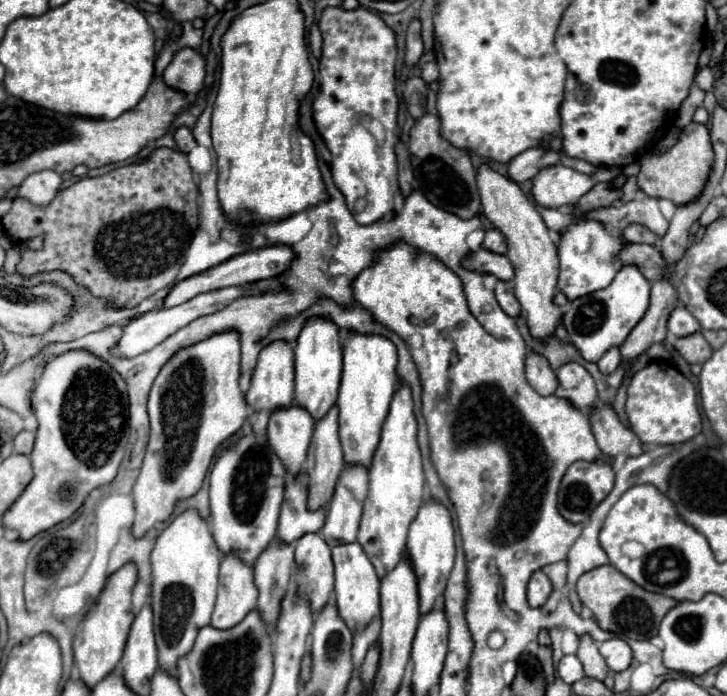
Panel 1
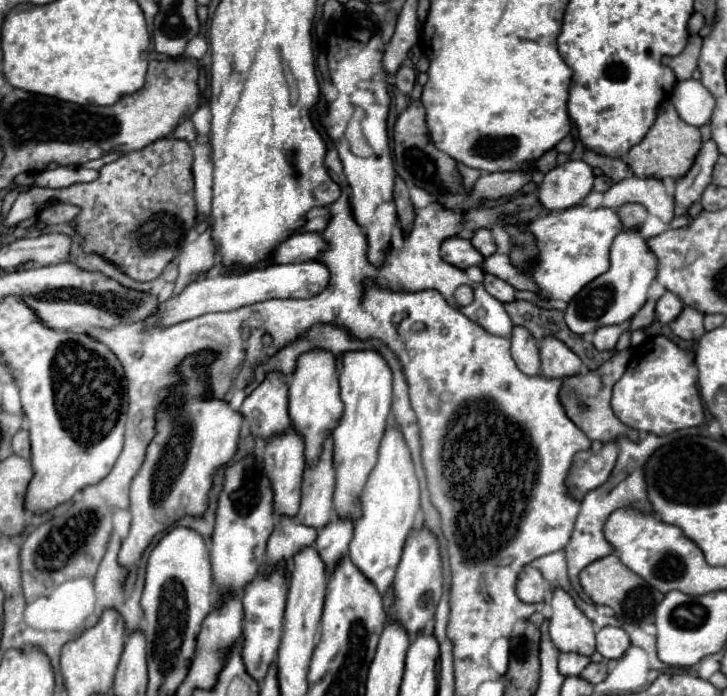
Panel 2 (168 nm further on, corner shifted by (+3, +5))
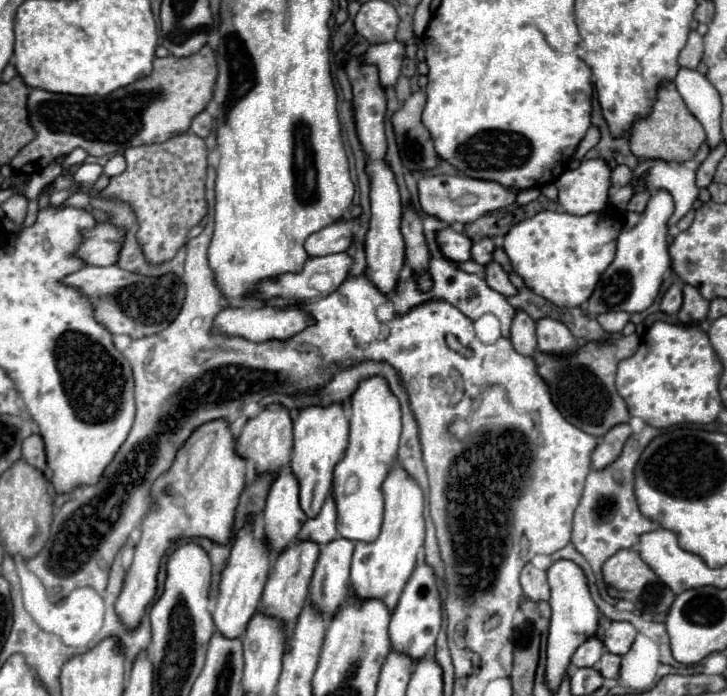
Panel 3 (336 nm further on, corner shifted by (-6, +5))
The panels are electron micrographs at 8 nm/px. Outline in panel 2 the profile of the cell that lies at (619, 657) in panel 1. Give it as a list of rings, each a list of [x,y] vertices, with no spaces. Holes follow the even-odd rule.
[[[605,626],[597,632],[597,652],[601,652],[603,658],[607,658],[607,660],[621,658],[629,646],[631,646],[631,642],[623,628]]]

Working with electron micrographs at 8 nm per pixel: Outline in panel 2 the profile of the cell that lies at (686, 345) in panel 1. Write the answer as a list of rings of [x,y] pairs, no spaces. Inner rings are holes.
[[[685,306],[683,312],[679,314],[679,318],[675,322],[671,322],[671,330],[681,340],[699,342],[701,336],[705,334],[705,330],[703,330],[703,314],[689,308],[689,306]]]

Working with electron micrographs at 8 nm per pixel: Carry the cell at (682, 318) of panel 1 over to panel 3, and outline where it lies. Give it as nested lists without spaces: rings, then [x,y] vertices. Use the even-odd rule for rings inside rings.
[[[672,284],[666,294],[662,296],[660,310],[666,314],[676,314],[682,306],[682,284]]]

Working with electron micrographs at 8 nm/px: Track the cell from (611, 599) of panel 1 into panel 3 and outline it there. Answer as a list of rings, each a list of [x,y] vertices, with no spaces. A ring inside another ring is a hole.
[[[626,548],[626,550],[620,550],[618,554],[614,554],[604,564],[604,578],[606,578],[610,596],[630,600],[636,606],[636,610],[640,610],[642,614],[644,612],[650,612],[650,614],[666,612],[666,608],[674,602],[672,590],[660,582],[660,578],[654,574],[654,570],[640,558],[638,550],[634,550],[634,548]]]

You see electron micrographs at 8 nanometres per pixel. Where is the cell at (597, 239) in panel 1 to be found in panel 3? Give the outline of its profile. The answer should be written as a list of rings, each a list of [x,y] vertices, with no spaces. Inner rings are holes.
[[[544,210],[510,228],[504,236],[504,252],[512,270],[532,292],[556,306],[576,308],[592,296],[600,274],[614,260],[618,230],[620,224],[610,214],[572,216],[566,212]]]

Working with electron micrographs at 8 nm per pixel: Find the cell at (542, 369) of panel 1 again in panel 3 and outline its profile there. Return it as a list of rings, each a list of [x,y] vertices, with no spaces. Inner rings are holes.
[[[516,310],[510,332],[512,332],[510,340],[512,340],[514,350],[518,350],[520,354],[526,354],[526,356],[532,356],[536,350],[534,320],[524,310]]]

